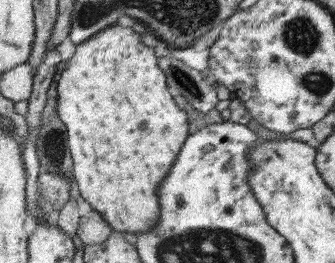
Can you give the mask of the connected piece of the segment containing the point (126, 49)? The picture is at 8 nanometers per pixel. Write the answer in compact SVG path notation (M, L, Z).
M118 23L102 28L97 31L91 38L80 45L75 46L73 56L67 61L67 66L62 70L61 74L57 74L58 83L57 91L57 117L61 119L65 128L67 128L67 145L69 152L72 154L72 176L75 180L75 191L79 192L83 200L89 202L93 211L97 211L110 225L114 233L128 236L135 234L147 234L151 232L156 222L159 222L159 201L158 188L163 178L169 174L171 166L177 160L177 153L185 144L189 131L189 117L177 106L174 100L174 92L169 88L166 82L166 74L158 65L158 58L153 47L146 46L141 41L141 35L133 29L133 27L123 27Z

